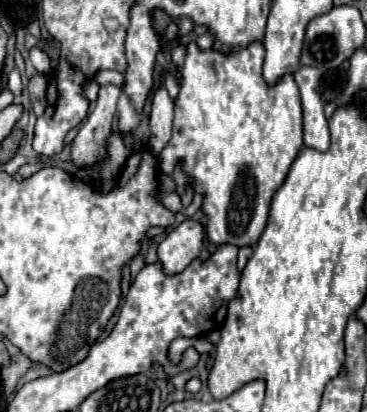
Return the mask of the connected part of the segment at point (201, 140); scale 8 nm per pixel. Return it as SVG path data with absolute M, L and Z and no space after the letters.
M192 41L188 45L188 53L186 53L186 61L182 65L182 87L180 87L180 95L178 95L178 101L176 101L176 115L174 115L174 129L172 129L172 139L168 143L168 147L160 153L160 169L166 171L166 173L172 173L174 167L178 163L182 163L182 171L186 175L192 177L192 183L190 187L194 189L194 193L202 195L204 201L202 201L202 211L204 215L208 217L208 223L206 223L206 237L210 243L214 243L216 247L220 245L234 245L234 247L244 247L244 245L250 245L254 247L268 223L268 213L270 213L270 201L274 197L274 193L280 189L280 185L284 183L288 171L290 171L290 165L294 163L296 155L300 153L300 149L304 147L302 143L302 107L300 107L300 93L298 93L298 87L294 83L294 77L292 75L286 75L284 79L280 79L274 87L268 87L262 79L262 61L264 61L264 45L260 41L254 41L248 49L236 49L228 55L222 55L214 49L208 49L208 51L200 51L196 47L196 43Z

